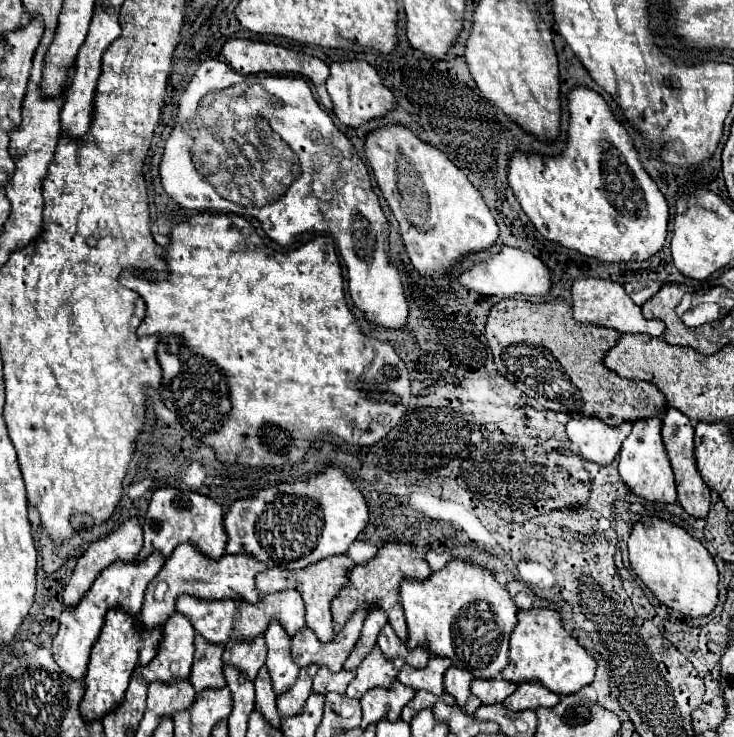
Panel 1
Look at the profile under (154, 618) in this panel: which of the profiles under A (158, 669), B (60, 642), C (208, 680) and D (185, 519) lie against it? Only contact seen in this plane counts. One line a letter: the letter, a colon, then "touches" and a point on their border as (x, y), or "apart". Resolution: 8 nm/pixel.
A: touches (169, 616)
B: touches (148, 585)
C: apart
D: touches (197, 549)

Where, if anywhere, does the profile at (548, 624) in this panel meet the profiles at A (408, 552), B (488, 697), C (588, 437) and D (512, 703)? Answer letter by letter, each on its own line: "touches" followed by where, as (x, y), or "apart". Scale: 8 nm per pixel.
A: apart
B: touches (509, 680)
C: apart
D: touches (541, 685)

